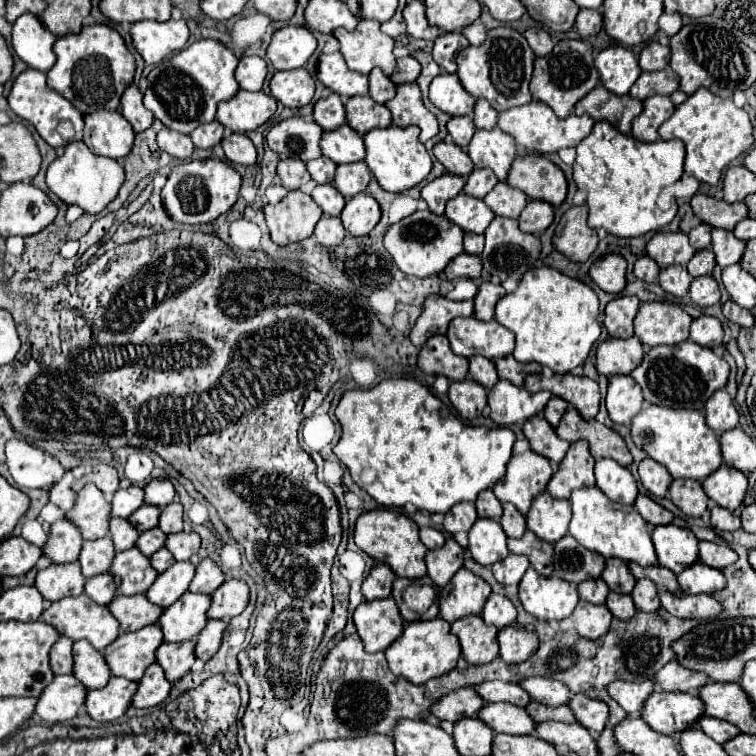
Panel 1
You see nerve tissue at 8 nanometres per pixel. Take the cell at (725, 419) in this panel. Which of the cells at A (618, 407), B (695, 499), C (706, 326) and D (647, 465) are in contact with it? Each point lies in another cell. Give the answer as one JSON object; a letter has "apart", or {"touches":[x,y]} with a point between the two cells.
{"A":"apart","B":"apart","C":"apart","D":"apart"}

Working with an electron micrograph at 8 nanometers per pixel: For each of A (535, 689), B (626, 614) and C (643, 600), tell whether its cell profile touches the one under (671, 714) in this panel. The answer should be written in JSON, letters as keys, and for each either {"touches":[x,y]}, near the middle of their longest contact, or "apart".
{"A":"apart","B":"apart","C":"apart"}

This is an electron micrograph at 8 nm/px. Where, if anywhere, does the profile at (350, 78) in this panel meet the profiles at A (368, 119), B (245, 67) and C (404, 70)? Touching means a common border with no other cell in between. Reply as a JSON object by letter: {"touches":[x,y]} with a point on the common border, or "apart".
{"A":{"touches":[355,96]},"B":"apart","C":"apart"}

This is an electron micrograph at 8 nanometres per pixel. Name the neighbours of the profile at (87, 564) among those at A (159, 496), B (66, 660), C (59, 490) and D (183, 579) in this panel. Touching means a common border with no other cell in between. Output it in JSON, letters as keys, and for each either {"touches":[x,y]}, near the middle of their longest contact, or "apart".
{"A":"apart","B":"apart","C":"apart","D":"apart"}

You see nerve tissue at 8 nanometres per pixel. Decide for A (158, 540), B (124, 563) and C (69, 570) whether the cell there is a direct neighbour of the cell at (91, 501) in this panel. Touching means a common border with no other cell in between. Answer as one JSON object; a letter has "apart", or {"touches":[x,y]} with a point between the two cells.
{"A":"apart","B":"apart","C":"apart"}

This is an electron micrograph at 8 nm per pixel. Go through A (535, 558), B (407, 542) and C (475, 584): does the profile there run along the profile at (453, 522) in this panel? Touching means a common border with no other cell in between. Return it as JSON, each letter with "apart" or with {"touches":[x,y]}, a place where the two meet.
{"A":"apart","B":"apart","C":"apart"}

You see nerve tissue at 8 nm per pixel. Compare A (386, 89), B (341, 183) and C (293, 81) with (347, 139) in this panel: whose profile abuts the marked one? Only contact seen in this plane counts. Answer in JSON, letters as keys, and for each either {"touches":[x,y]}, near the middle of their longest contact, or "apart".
{"A":"apart","B":{"touches":[350,162]},"C":"apart"}

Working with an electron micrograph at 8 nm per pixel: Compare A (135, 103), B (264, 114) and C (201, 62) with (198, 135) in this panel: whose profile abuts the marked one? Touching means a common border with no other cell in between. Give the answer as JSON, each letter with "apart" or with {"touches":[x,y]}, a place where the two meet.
{"A":"apart","B":{"touches":[220,123]},"C":{"touches":[201,125]}}

